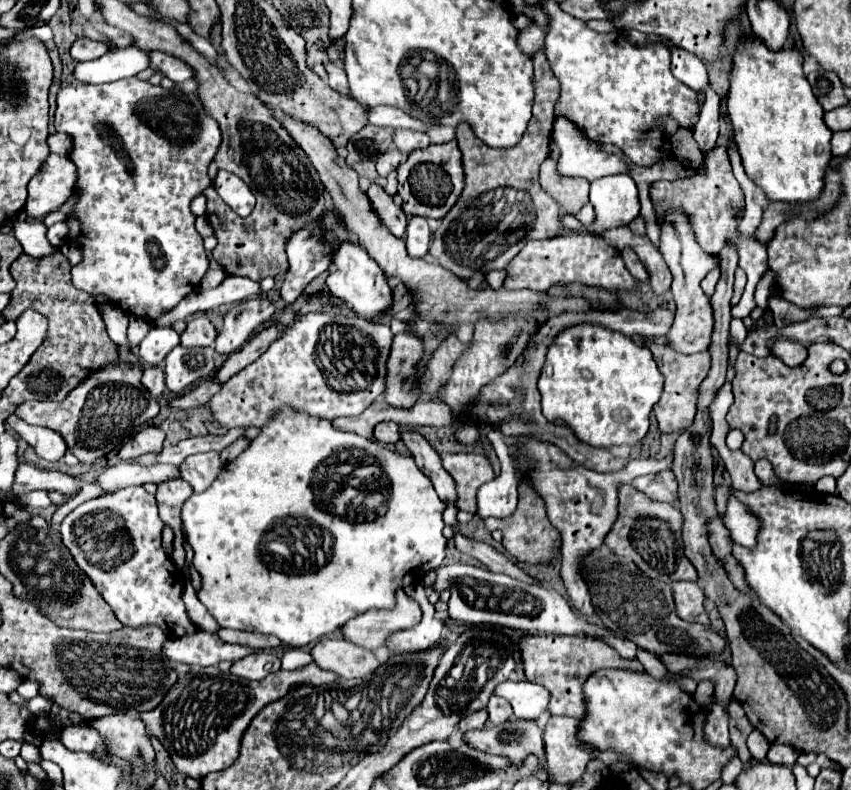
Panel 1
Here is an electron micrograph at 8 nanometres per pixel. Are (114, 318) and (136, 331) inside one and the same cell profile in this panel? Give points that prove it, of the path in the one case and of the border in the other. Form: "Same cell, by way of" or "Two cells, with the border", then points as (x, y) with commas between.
Two cells, with the border (129, 314), (127, 340), (129, 341), (129, 344), (132, 347)

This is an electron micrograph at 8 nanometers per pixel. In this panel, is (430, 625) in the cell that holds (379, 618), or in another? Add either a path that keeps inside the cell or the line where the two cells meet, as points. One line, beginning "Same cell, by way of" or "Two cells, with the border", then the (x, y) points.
Two cells, with the border (387, 646), (387, 638), (390, 638), (391, 634), (398, 633), (399, 630), (411, 629), (422, 620), (422, 608), (419, 608), (419, 603), (408, 595)

